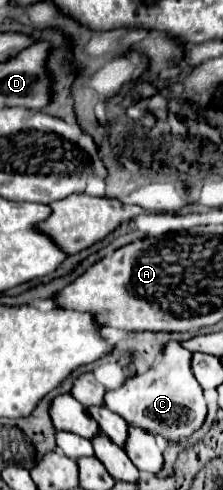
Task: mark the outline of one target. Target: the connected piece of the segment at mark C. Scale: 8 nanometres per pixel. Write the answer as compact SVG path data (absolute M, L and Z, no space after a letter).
M167 343L163 361L143 375L131 377L123 387L105 393L105 407L121 415L131 427L141 427L161 435L167 441L181 441L203 427L207 419L207 401L191 369L193 353L181 343Z

